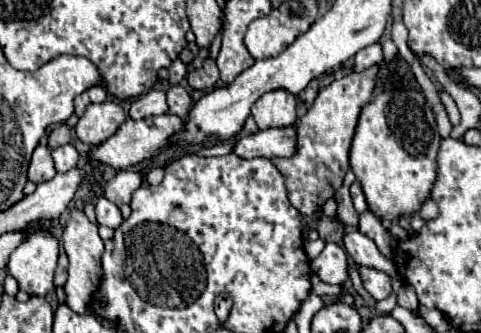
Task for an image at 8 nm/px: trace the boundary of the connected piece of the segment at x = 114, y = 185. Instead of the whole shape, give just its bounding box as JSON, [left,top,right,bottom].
[101,169,143,205]

